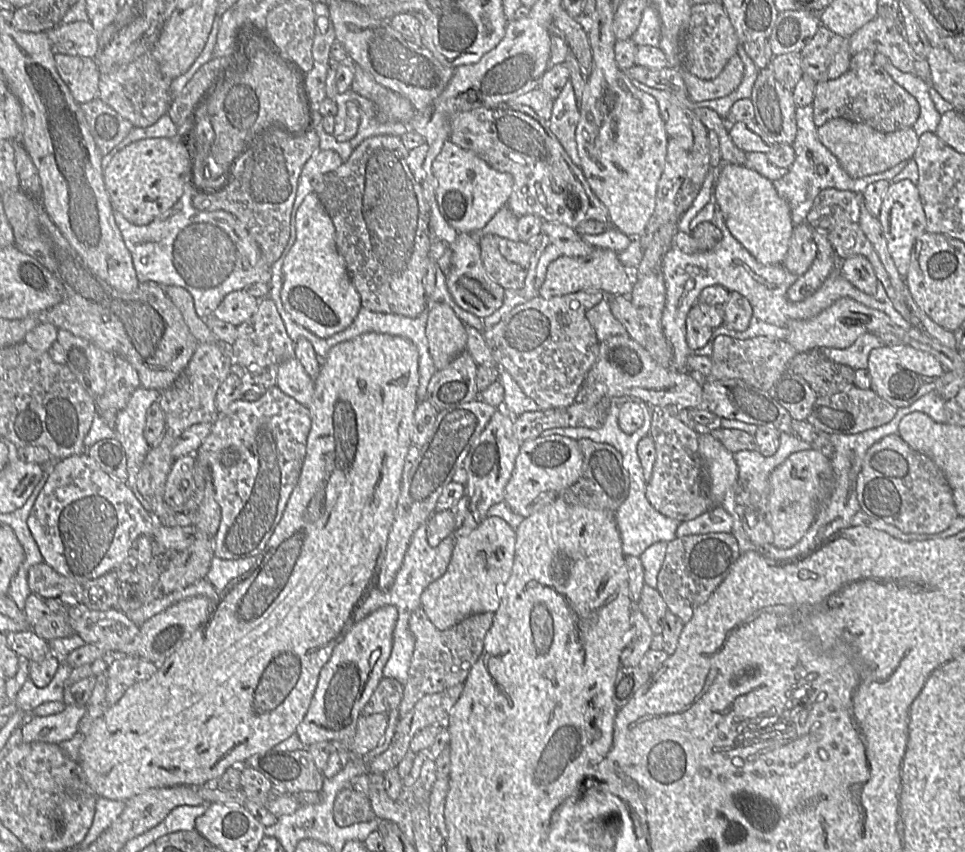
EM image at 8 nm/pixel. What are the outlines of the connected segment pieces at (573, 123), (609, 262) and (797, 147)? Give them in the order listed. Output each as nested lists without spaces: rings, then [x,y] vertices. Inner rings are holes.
[[[569,79],[559,96],[553,101],[549,128],[577,165],[579,165],[579,156],[575,135],[579,120],[580,109]]]
[[[595,248],[587,256],[568,257],[562,255],[551,262],[547,267],[545,279],[538,290],[538,295],[544,298],[551,298],[578,291],[600,290],[608,296],[629,296],[634,283],[635,279],[632,270],[622,265],[617,252],[605,248]]]
[[[812,105],[797,106],[795,118],[797,134],[791,145],[795,151],[795,160],[783,177],[773,181],[773,185],[779,196],[790,205],[795,223],[796,221],[806,220],[806,215],[814,207],[814,200],[820,191],[826,188],[836,188],[862,194],[869,184],[879,180],[892,180],[910,161],[914,161],[913,159],[903,161],[884,172],[872,174],[863,178],[853,178],[843,170],[837,157],[821,143],[817,133],[818,127],[813,121]]]

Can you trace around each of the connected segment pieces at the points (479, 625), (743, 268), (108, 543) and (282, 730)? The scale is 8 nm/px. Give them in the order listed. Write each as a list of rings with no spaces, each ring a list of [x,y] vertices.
[[[421,608],[410,613],[409,629],[415,638],[415,648],[399,705],[403,716],[424,696],[441,693],[464,683],[471,667],[483,652],[484,639],[492,626],[493,618],[492,612],[474,614],[450,629],[438,630]]]
[[[716,206],[711,220],[717,226],[723,238],[718,247],[710,251],[699,251],[686,254],[676,246],[672,246],[662,257],[659,271],[666,286],[666,302],[662,314],[664,334],[673,349],[673,364],[676,370],[687,371],[687,358],[690,349],[686,342],[686,318],[704,288],[720,284],[730,292],[736,291],[746,297],[751,304],[753,316],[757,319],[779,327],[787,327],[794,320],[806,320],[817,316],[841,298],[851,298],[869,308],[879,310],[889,316],[900,328],[913,327],[894,309],[888,297],[885,301],[876,299],[874,294],[867,294],[854,287],[837,269],[810,296],[800,302],[792,302],[787,298],[787,291],[799,276],[789,272],[783,265],[765,265],[759,262],[728,230],[722,212]]]
[[[86,452],[54,462],[28,516],[27,525],[43,562],[76,583],[86,583],[115,570],[128,561],[130,548],[139,536],[151,536],[156,525],[161,526],[125,482],[105,473]]]
[[[376,332],[365,333],[334,345],[321,359],[319,374],[314,379],[313,397],[307,406],[311,417],[311,429],[299,480],[274,533],[264,551],[257,556],[257,563],[248,572],[228,583],[224,589],[216,591],[216,601],[212,601],[207,619],[191,637],[158,665],[154,675],[130,686],[117,703],[108,707],[105,713],[93,722],[84,735],[79,748],[78,763],[83,779],[98,797],[127,801],[151,788],[213,785],[229,767],[238,767],[249,757],[272,750],[278,743],[295,734],[309,709],[321,669],[330,659],[344,632],[352,624],[356,609],[365,601],[371,589],[376,588],[376,579],[384,563],[388,535],[400,495],[405,458],[413,445],[414,412],[419,403],[418,387],[418,350],[404,337]]]

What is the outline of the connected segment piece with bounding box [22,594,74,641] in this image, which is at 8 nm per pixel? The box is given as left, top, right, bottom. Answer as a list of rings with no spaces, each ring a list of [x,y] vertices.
[[[30,594],[22,610],[29,629],[47,641],[74,635],[67,619],[51,610],[46,600],[39,596]]]

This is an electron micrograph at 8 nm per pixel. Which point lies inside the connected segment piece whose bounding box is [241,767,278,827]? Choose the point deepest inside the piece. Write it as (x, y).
(258, 789)

